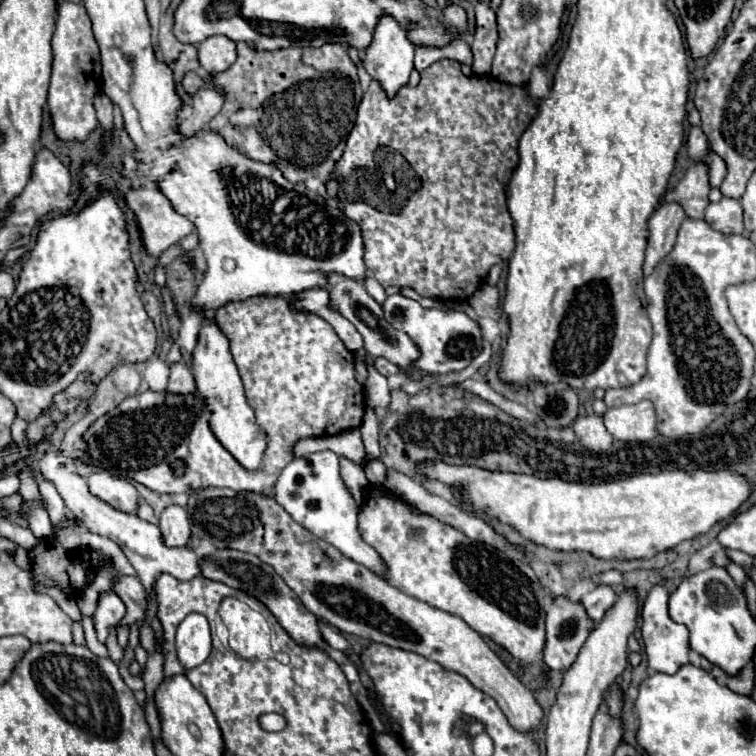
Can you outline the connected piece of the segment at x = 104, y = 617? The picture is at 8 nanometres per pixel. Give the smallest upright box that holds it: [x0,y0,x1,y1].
[92,592,126,644]

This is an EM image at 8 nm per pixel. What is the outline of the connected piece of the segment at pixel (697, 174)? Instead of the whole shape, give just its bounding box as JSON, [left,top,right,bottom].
[666,162,710,218]

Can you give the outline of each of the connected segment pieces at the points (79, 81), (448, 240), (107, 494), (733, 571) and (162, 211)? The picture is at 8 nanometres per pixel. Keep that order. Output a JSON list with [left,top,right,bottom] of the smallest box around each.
[[48,2,100,140],[332,60,538,300],[88,470,138,512],[726,562,746,590],[126,188,194,256]]

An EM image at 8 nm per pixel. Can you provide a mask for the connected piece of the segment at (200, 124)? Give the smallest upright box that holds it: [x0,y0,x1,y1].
[178,86,224,138]

